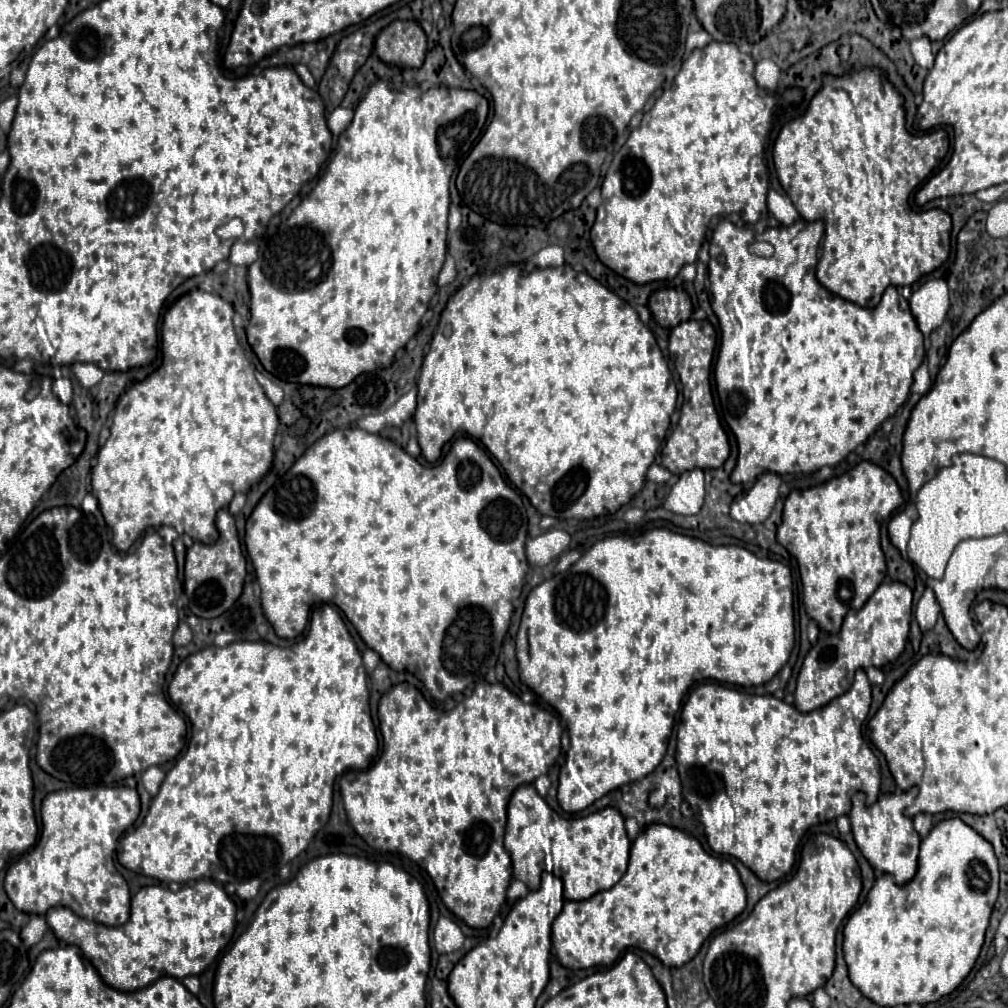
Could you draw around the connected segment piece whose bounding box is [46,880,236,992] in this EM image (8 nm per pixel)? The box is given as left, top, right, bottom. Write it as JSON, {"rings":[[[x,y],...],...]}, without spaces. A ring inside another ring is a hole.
{"rings":[[[196,880],[178,892],[162,886],[144,886],[132,898],[132,914],[122,926],[102,926],[100,922],[76,916],[66,906],[50,908],[46,912],[46,922],[56,938],[84,952],[106,984],[122,992],[134,992],[150,986],[158,976],[182,980],[202,974],[232,940],[236,906],[222,886],[212,880]]]}

